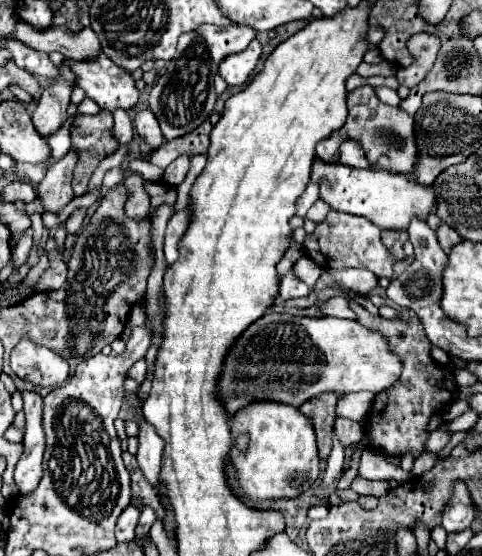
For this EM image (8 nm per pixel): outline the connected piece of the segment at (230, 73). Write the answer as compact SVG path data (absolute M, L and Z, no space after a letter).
M253 40L243 52L225 58L219 66L219 74L231 86L247 86L247 82L253 76L253 70L257 68L259 58L261 58L261 44L259 40Z

